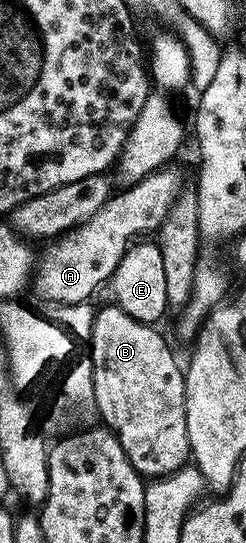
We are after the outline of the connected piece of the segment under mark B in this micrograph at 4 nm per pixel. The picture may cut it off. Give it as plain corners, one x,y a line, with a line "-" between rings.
109,305
95,312
90,342
92,384
98,419
116,435
129,463
137,473
149,480
172,475
190,459
190,441
186,437
186,389
182,363
176,360
168,343
151,323
134,321
120,307

